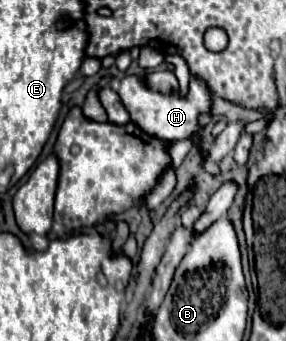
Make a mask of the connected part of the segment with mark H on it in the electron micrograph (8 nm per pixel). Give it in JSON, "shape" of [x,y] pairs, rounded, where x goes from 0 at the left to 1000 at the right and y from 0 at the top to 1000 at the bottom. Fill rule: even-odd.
{"shape":[[[434,223],[420,235],[420,258],[413,258],[413,282],[434,305],[434,317],[448,323],[455,346],[469,364],[483,364],[510,393],[545,399],[545,405],[580,405],[580,411],[650,411],[671,405],[678,422],[699,434],[706,452],[706,487],[727,493],[727,507],[762,513],[769,499],[755,475],[727,469],[727,446],[713,434],[706,416],[706,370],[692,358],[699,334],[741,334],[741,264],[720,252],[713,235],[671,223],[664,229],[664,252],[650,282],[629,276],[552,276],[538,264],[524,264],[490,229],[476,223]]]}

